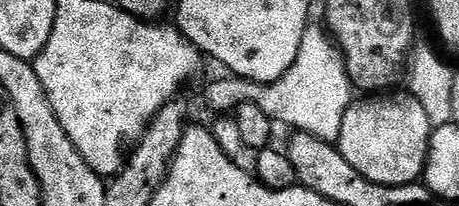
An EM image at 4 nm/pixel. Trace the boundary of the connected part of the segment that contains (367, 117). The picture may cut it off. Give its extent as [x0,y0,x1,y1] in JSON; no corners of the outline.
[337,91,433,185]

